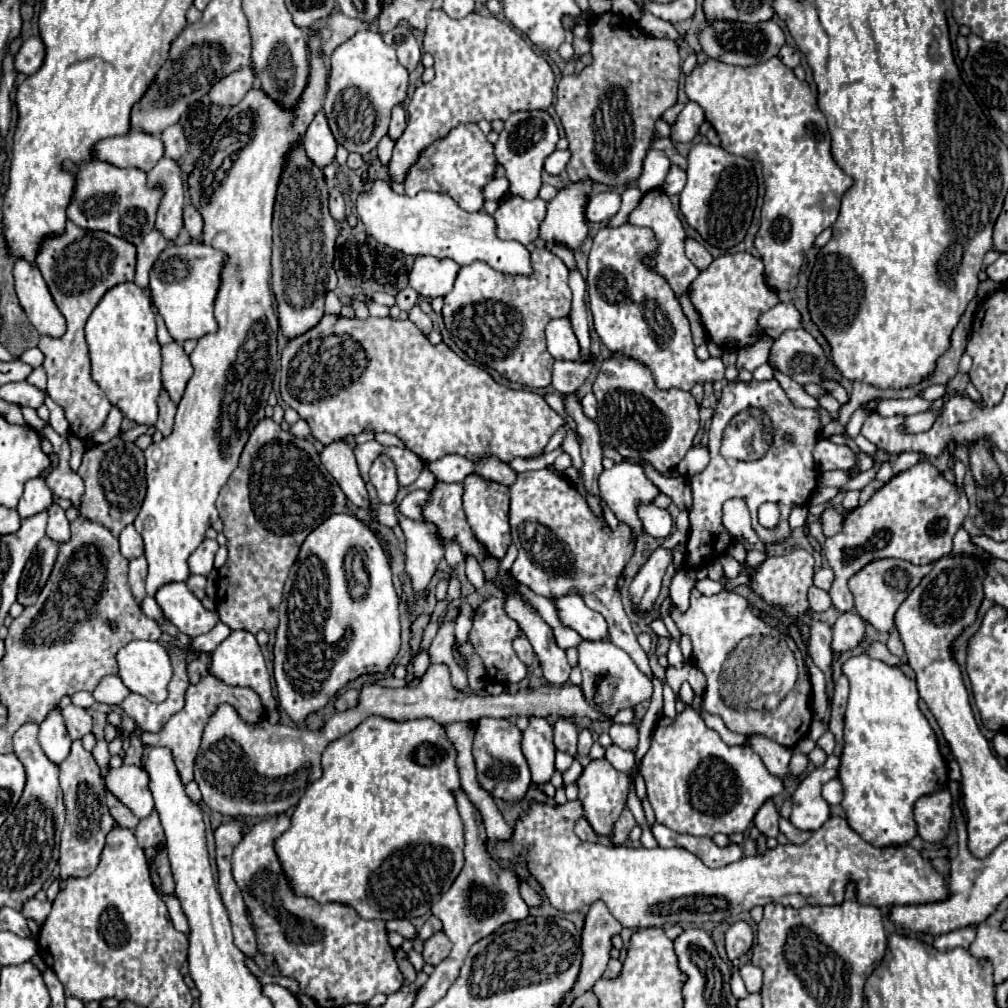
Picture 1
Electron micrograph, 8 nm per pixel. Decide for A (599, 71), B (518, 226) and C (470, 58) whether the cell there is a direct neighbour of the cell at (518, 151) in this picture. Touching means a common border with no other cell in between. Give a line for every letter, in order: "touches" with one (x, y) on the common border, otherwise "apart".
A: touches (567, 140)
B: touches (523, 197)
C: touches (524, 110)

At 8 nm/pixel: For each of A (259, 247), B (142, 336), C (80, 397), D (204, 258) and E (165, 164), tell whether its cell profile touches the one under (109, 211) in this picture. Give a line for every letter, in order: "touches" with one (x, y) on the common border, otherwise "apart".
A: apart
B: apart
C: touches (102, 230)
D: apart
E: touches (160, 198)

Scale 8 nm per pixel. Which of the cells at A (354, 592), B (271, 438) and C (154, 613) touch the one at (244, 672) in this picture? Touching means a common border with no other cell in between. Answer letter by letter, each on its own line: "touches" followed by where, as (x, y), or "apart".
A: touches (271, 678)
B: touches (245, 630)
C: apart

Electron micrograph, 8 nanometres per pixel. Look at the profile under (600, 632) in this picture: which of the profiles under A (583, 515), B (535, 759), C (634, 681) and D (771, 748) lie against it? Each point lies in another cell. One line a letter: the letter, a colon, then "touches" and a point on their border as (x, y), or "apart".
A: touches (589, 608)
B: apart
C: touches (596, 640)
D: apart

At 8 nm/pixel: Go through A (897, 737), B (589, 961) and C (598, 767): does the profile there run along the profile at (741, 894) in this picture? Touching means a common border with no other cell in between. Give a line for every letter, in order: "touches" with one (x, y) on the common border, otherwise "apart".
A: touches (867, 840)
B: touches (609, 911)
C: touches (582, 805)

